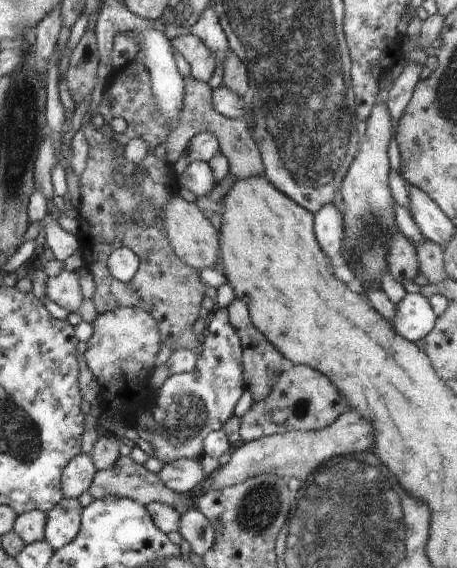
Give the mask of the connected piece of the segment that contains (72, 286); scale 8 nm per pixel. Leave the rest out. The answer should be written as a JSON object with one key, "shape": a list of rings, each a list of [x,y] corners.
{"shape":[[[61,271],[57,277],[47,281],[47,297],[66,312],[77,312],[85,300],[78,279],[75,272]]]}

